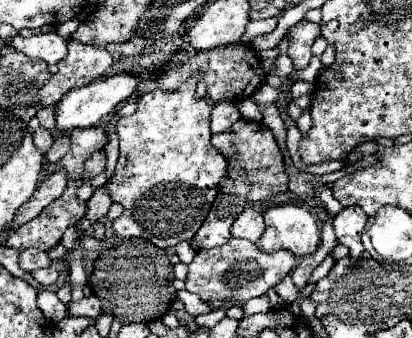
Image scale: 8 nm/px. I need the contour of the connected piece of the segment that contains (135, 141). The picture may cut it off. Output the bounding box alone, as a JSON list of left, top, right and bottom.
[104,72,228,250]

